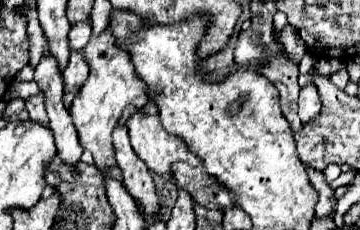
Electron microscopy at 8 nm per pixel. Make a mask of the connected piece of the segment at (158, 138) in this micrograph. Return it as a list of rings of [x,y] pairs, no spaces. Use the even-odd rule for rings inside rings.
[[[135,112],[127,120],[127,128],[135,154],[149,166],[151,172],[163,178],[171,178],[171,164],[177,160],[201,162],[201,158],[195,156],[181,138],[169,134],[161,126],[159,116]]]

